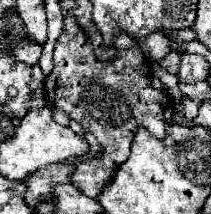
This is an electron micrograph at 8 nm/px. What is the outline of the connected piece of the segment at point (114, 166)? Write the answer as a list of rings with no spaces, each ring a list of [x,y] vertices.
[[[66,16],[64,18],[64,34],[60,34],[60,38],[56,40],[56,48],[54,48],[54,70],[48,74],[48,78],[44,82],[48,100],[58,110],[64,110],[72,120],[80,122],[82,128],[92,132],[96,136],[96,140],[104,146],[104,156],[100,160],[80,162],[72,176],[74,186],[80,192],[84,192],[88,198],[96,198],[112,182],[112,176],[118,170],[118,166],[128,160],[130,144],[132,144],[138,128],[146,128],[156,138],[164,140],[166,130],[172,126],[174,110],[170,106],[170,98],[166,92],[160,92],[152,86],[150,66],[146,62],[146,56],[140,50],[140,44],[134,38],[130,38],[128,34],[120,34],[116,38],[116,50],[118,50],[118,56],[114,62],[96,60],[96,56],[92,52],[92,42],[88,40],[88,36],[84,36],[84,30],[78,28],[78,24],[76,24],[76,20],[72,20],[72,16]]]

